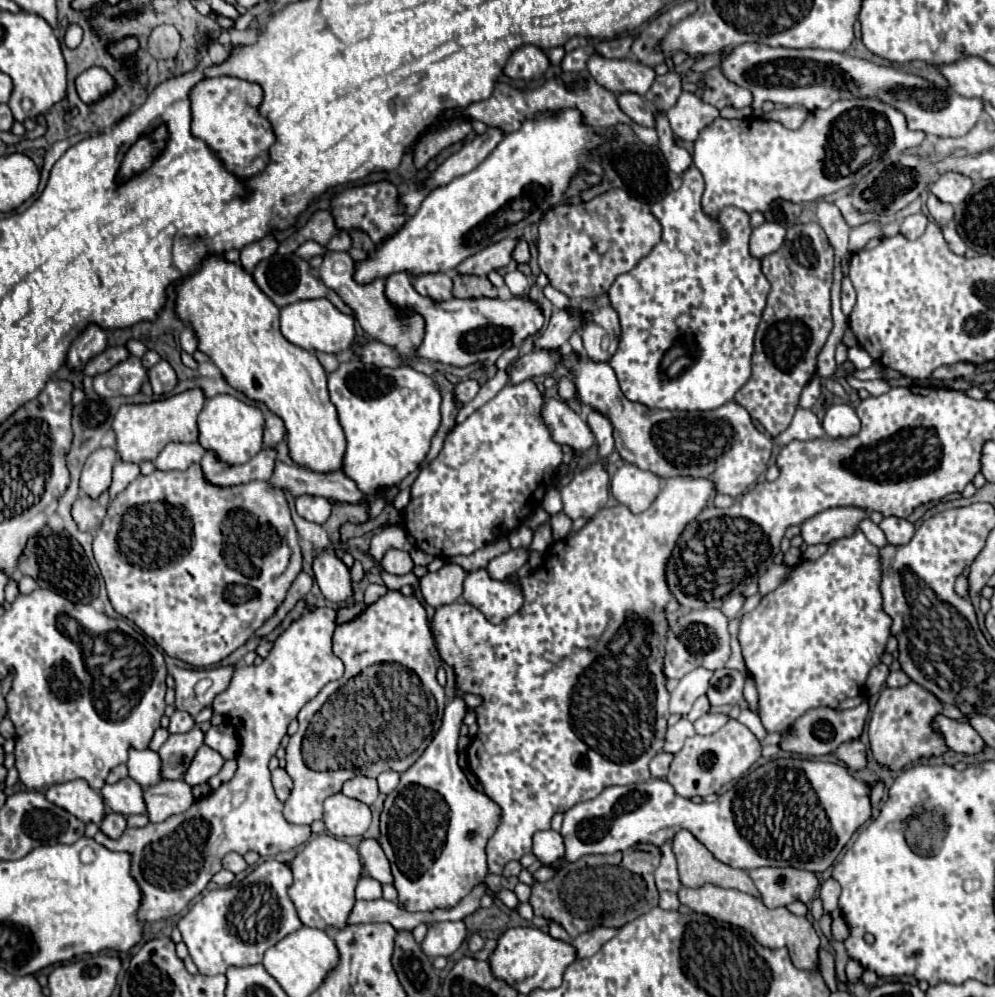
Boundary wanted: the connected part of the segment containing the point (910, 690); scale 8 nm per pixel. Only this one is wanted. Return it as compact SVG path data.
M910 681L908 685L898 689L886 687L872 709L868 725L870 747L876 763L890 771L900 771L924 757L944 755L948 751L946 743L942 741L942 733L934 729L934 717L938 717L938 713L942 713L942 703L918 683Z

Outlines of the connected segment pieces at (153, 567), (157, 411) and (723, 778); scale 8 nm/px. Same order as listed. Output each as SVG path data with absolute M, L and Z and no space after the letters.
M190 465L190 469L186 469L186 471L154 469L154 473L150 473L150 475L138 475L138 479L134 483L130 483L126 487L126 491L118 493L118 497L114 497L110 501L104 523L102 523L100 531L96 533L92 547L94 547L96 563L104 577L112 607L122 617L134 621L148 637L152 637L164 649L166 655L182 659L184 663L188 663L192 667L216 665L218 661L228 657L232 651L242 647L254 635L254 631L266 619L270 619L274 615L274 611L284 601L288 587L292 585L296 575L302 571L302 553L300 553L300 545L298 545L298 533L296 533L294 521L290 517L290 507L288 507L288 501L286 501L282 489L274 489L274 485L270 485L266 481L254 481L254 483L222 489L220 485L210 485L210 481L206 481L206 477L202 477L200 465Z
M188 389L172 397L164 397L152 403L138 403L138 405L122 405L114 417L114 433L116 433L116 451L122 461L142 463L146 459L154 461L158 453L170 441L182 443L196 443L198 441L198 423L196 417L204 405L206 397L202 389Z
M730 719L720 731L712 735L694 735L686 745L674 755L670 765L668 783L672 783L674 791L680 797L694 799L694 797L708 797L718 793L726 783L740 779L760 757L760 743L750 733L748 727Z

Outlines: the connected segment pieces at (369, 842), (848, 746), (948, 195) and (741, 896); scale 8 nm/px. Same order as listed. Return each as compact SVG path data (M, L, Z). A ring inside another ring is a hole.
M362 839L358 845L358 853L364 865L364 871L380 883L392 883L390 863L376 839Z
M846 741L842 743L836 751L834 757L844 761L850 769L864 769L866 767L866 747L862 745L862 741Z
M944 173L938 177L938 181L932 185L932 193L950 205L962 203L972 189L972 179L966 177L964 173Z
M702 885L698 889L682 887L678 891L678 899L680 899L682 905L690 907L696 913L706 913L708 917L714 917L716 921L726 921L730 925L738 925L738 927L746 929L760 945L766 945L770 949L786 947L792 963L798 969L816 971L818 965L820 965L820 959L818 959L820 939L818 939L814 927L808 923L806 917L796 917L786 907L768 909L766 905L762 905L760 899L756 899L752 895L746 895L742 891L736 891L736 889L714 887L714 885Z

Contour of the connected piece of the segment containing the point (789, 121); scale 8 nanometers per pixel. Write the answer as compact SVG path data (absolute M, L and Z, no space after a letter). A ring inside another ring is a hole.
M788 107L788 109L774 109L770 113L764 113L762 117L778 121L788 129L798 129L804 123L806 115L808 115L808 111L802 109L802 107Z

